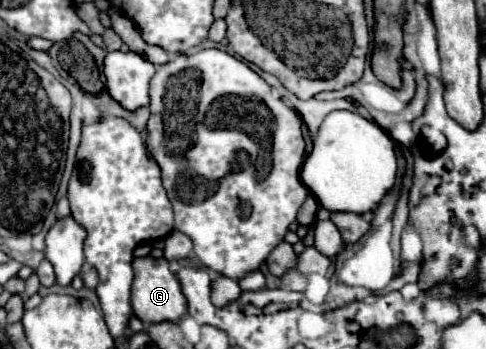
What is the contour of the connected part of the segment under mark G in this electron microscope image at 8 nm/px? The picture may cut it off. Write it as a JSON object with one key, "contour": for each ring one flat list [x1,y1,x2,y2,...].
{"contour":[[135,258,133,260,133,284,131,284,131,310,145,324,157,324,161,320,169,320,173,324,181,322,181,316,187,314,187,300,181,292,177,276,169,270,169,262,165,258]]}

